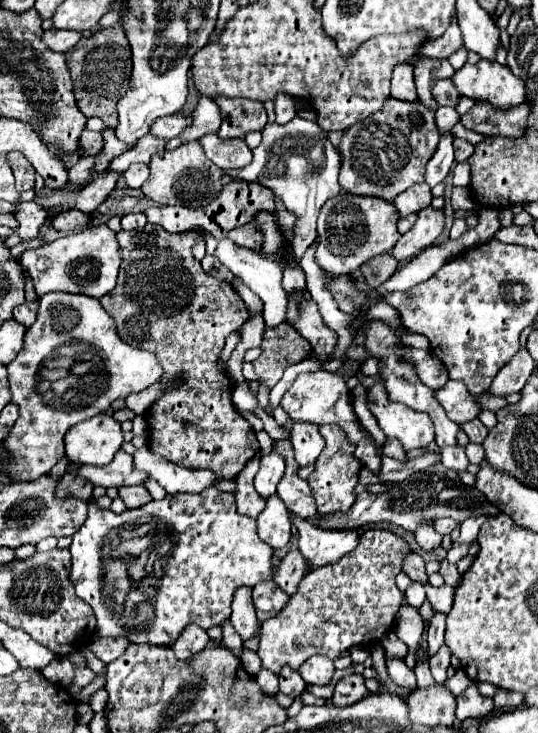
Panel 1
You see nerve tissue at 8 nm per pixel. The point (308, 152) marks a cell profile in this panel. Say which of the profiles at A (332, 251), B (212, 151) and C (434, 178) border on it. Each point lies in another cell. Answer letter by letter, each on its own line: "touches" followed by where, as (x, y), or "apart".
A: touches (320, 210)
B: touches (241, 167)
C: apart

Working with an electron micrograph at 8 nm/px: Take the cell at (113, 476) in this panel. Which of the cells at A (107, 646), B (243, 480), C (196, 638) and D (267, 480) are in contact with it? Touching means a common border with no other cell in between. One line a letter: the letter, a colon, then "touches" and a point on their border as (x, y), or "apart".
A: apart
B: apart
C: apart
D: apart

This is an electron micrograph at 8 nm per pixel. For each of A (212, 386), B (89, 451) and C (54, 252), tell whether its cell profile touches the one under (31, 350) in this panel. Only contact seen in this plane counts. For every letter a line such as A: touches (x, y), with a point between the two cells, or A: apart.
A: touches (129, 343)
B: touches (73, 425)
C: touches (71, 293)

